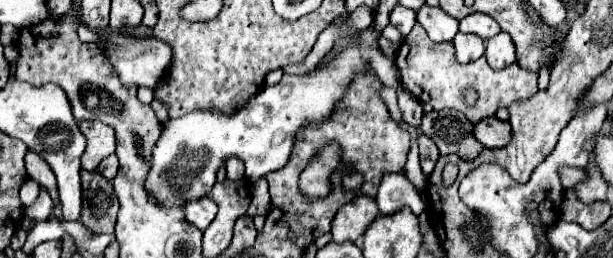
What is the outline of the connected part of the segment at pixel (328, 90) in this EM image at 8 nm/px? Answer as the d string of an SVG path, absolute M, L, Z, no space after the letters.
M366 29L360 33L360 43L352 49L340 53L330 61L328 67L312 71L304 77L284 75L274 87L264 87L244 109L232 115L222 115L216 111L192 111L180 119L168 119L160 141L152 151L152 169L146 179L146 187L152 197L162 205L184 205L196 197L202 197L212 189L216 181L216 171L230 155L236 155L246 165L246 177L256 183L270 171L282 169L292 153L292 141L296 129L306 123L320 123L334 109L334 101L340 101L348 81L368 63L376 75L380 75L382 85L400 87L400 75L392 59L386 59L378 49L378 31Z

